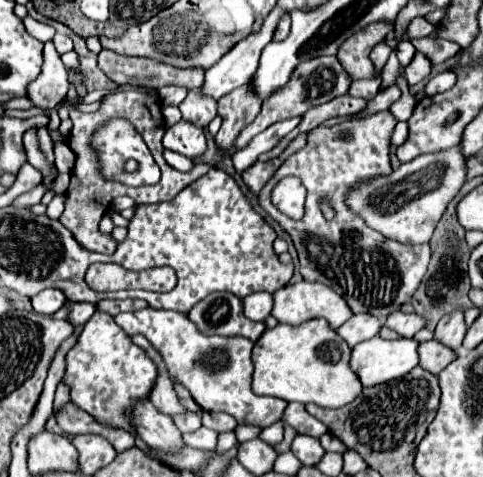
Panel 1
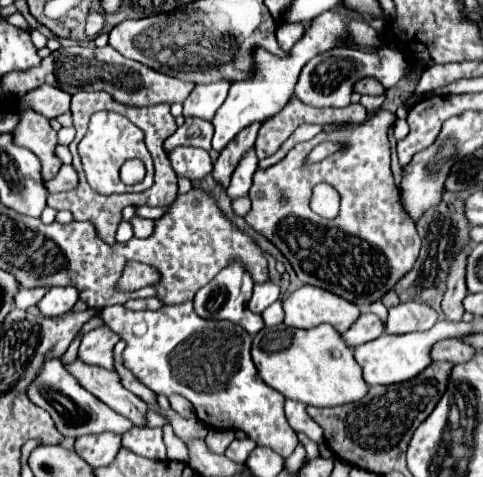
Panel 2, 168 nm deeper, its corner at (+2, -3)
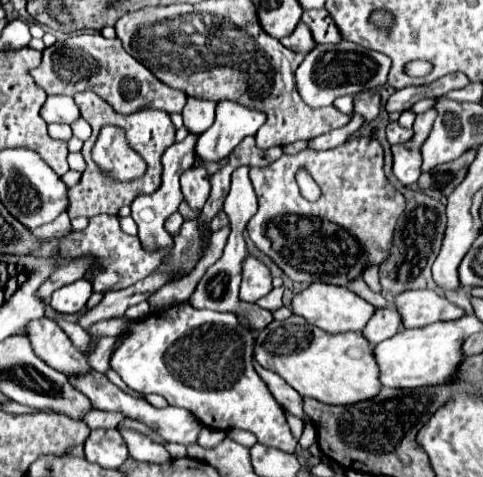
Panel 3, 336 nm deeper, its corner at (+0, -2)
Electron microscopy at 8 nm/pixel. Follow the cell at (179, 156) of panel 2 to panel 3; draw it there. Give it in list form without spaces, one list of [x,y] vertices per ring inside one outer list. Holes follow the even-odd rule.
[[[197,164],[191,170],[187,170],[187,174],[183,174],[183,182],[181,182],[181,190],[185,196],[185,202],[191,210],[201,210],[207,196],[209,196],[209,176],[205,166]]]

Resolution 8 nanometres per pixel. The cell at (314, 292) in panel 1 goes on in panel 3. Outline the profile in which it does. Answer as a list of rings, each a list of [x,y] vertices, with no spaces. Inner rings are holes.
[[[315,282],[293,298],[293,312],[331,334],[339,334],[339,332],[361,332],[375,314],[375,306],[357,296],[355,292],[347,290],[345,286]]]

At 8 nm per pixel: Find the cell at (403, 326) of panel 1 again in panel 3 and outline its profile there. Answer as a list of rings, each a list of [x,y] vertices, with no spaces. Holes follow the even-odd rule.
[[[405,290],[395,298],[395,306],[405,328],[421,328],[433,322],[459,320],[465,316],[465,310],[451,304],[435,290]]]

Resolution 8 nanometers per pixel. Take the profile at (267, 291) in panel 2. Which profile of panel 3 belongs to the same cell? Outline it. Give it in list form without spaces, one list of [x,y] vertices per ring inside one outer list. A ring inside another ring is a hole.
[[[247,256],[243,260],[243,280],[239,288],[239,298],[245,302],[257,302],[261,296],[271,292],[271,274],[269,268],[257,260],[255,256]]]

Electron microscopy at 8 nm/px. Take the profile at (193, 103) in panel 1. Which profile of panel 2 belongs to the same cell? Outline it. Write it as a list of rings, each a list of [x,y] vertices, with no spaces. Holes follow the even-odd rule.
[[[187,117],[183,127],[179,127],[165,141],[165,151],[171,151],[171,147],[177,147],[177,145],[193,145],[193,147],[201,147],[201,149],[211,149],[211,137],[213,137],[211,121]]]

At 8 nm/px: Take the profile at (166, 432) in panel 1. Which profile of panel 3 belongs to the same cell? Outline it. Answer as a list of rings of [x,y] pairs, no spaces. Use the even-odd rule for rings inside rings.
[[[49,318],[31,320],[25,326],[25,336],[31,342],[35,354],[49,366],[65,374],[83,374],[89,370],[87,358],[71,346],[71,340]]]

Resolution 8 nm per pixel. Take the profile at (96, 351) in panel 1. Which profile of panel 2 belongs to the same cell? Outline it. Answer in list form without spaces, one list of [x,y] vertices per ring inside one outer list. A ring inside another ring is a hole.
[[[101,325],[83,335],[81,347],[79,347],[79,359],[83,363],[115,371],[113,347],[117,345],[117,341],[119,341],[119,337],[113,335],[109,325]]]

